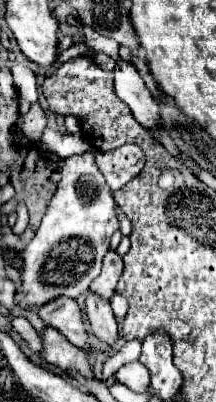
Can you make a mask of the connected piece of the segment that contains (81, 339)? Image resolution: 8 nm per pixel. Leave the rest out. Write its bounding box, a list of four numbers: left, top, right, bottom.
[37,296,91,352]

